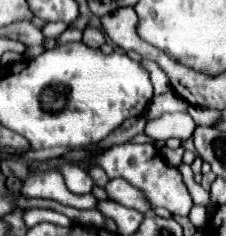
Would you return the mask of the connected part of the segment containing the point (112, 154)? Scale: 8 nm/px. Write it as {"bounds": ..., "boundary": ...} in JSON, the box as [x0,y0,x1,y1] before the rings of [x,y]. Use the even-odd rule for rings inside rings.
{"bounds":[90,142,194,216],"boundary":[[[132,142],[118,144],[108,150],[102,150],[98,156],[92,156],[90,162],[104,168],[104,172],[110,180],[124,178],[126,182],[134,184],[136,188],[140,188],[148,196],[152,206],[162,206],[162,208],[170,210],[174,216],[188,214],[190,208],[194,206],[194,202],[188,194],[188,188],[182,180],[182,174],[174,166],[170,166],[166,160],[162,160],[162,156],[156,154],[156,148],[150,144],[132,144]],[[156,156],[158,156],[158,160],[156,160]]]}

